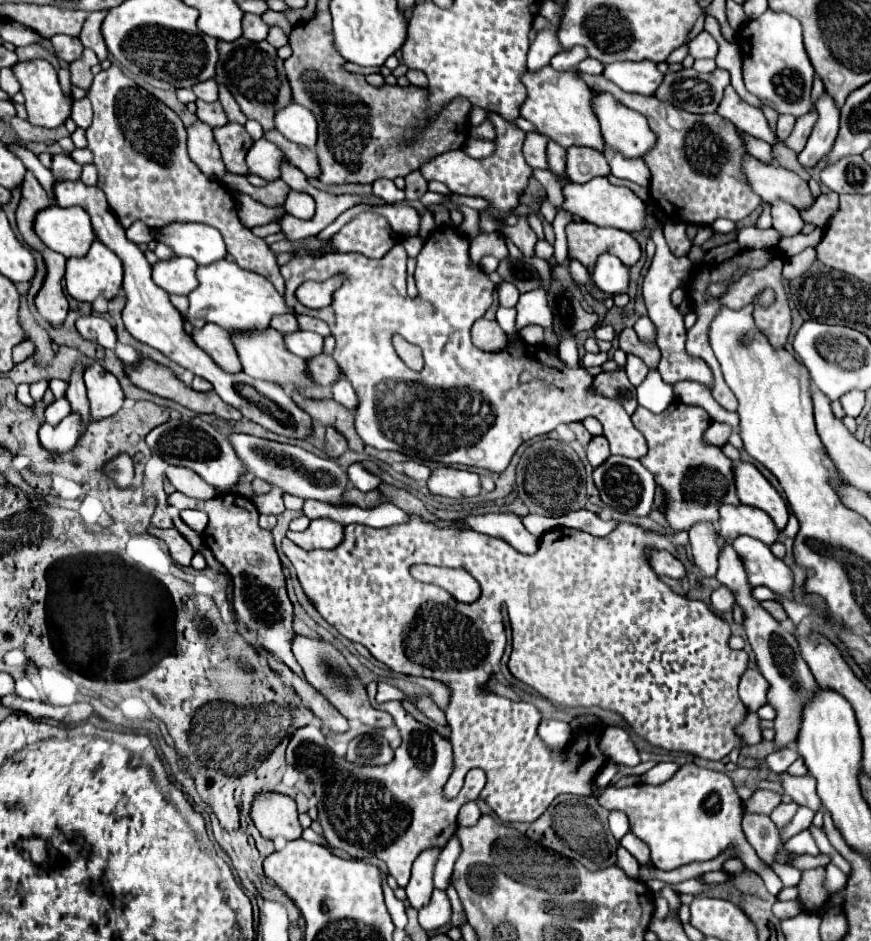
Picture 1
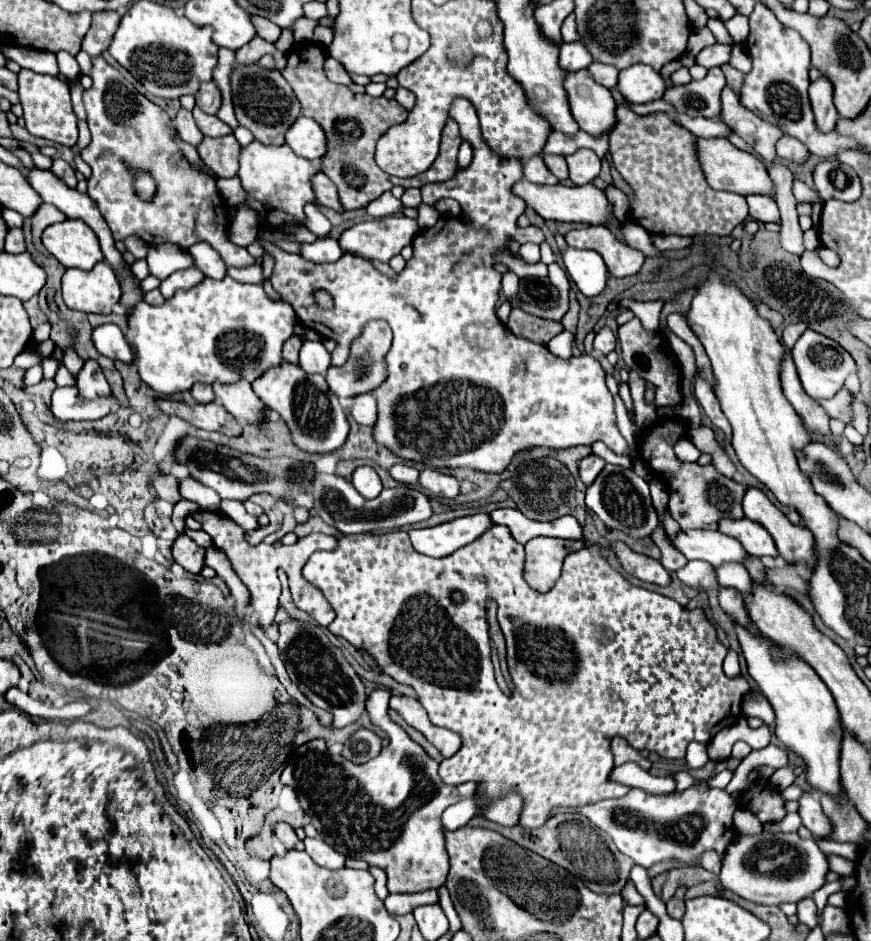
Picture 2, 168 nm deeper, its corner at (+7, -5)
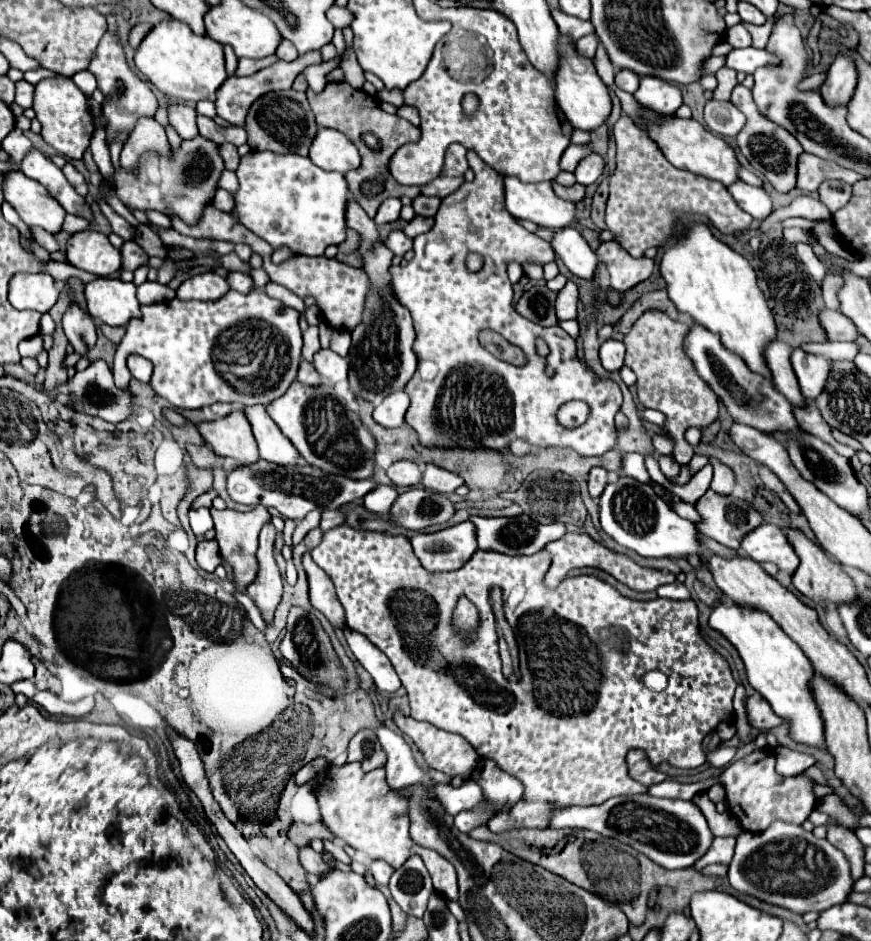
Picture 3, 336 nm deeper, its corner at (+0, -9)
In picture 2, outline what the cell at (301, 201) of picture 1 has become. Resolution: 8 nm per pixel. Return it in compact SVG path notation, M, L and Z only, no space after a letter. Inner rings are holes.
M305 205L305 215L307 215L307 229L309 231L313 231L317 237L329 235L331 223L315 205Z

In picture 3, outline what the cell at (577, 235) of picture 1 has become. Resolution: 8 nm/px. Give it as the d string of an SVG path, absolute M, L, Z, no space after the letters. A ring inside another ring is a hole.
M616 241L600 243L596 253L610 271L610 285L618 291L626 291L626 289L634 287L636 283L646 281L652 275L652 269L654 269L652 259L648 259L648 257L634 259Z

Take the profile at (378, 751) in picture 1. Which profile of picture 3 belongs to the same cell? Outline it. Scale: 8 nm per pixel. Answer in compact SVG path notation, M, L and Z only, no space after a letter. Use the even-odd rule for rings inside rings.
M372 729L358 731L348 745L348 761L362 763L362 769L372 771L386 763L386 751Z

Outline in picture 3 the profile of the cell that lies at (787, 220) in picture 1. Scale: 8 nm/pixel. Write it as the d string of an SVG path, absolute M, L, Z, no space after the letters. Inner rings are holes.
M738 181L738 183L730 185L728 191L736 199L736 203L746 213L750 213L754 219L764 221L772 213L772 201L764 189L758 189L758 187L746 185L744 181Z

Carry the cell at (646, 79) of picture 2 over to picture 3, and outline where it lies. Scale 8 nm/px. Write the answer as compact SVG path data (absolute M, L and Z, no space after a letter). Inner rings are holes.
M642 77L634 97L646 109L652 109L662 115L674 115L674 111L682 105L680 89L658 77Z

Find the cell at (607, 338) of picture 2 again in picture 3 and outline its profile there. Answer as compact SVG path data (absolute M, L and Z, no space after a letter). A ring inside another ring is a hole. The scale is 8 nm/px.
M608 339L600 345L600 361L604 369L618 371L624 365L624 343L616 339Z

